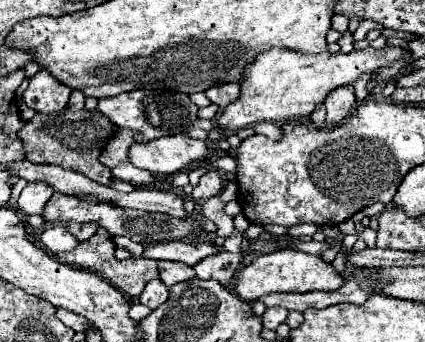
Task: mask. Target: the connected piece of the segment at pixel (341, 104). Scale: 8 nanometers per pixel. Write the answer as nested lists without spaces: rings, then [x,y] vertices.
[[[340,86],[340,88],[332,90],[324,100],[324,106],[328,112],[326,122],[328,124],[340,124],[352,112],[354,102],[356,102],[356,96],[354,96],[352,86]]]

